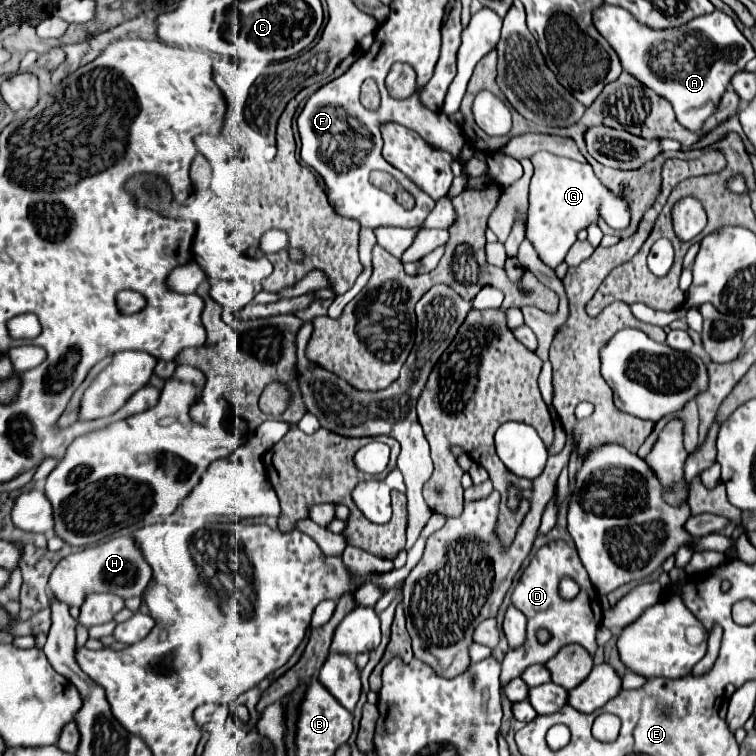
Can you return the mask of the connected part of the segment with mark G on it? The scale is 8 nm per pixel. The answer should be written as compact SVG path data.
M538 152L528 159L534 164L534 176L530 182L526 238L532 242L538 252L538 258L542 258L546 266L556 268L560 262L564 262L566 252L576 242L576 234L588 228L604 214L606 222L612 228L624 230L628 226L630 214L626 210L626 200L622 196L610 194L600 184L588 162L576 162L548 152Z

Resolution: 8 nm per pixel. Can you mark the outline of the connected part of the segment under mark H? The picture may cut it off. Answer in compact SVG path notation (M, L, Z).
M118 536L94 548L86 548L62 558L62 562L50 574L48 590L56 600L68 606L80 606L88 592L112 592L122 598L142 596L150 582L150 576L152 568L144 560L136 540L132 536Z

